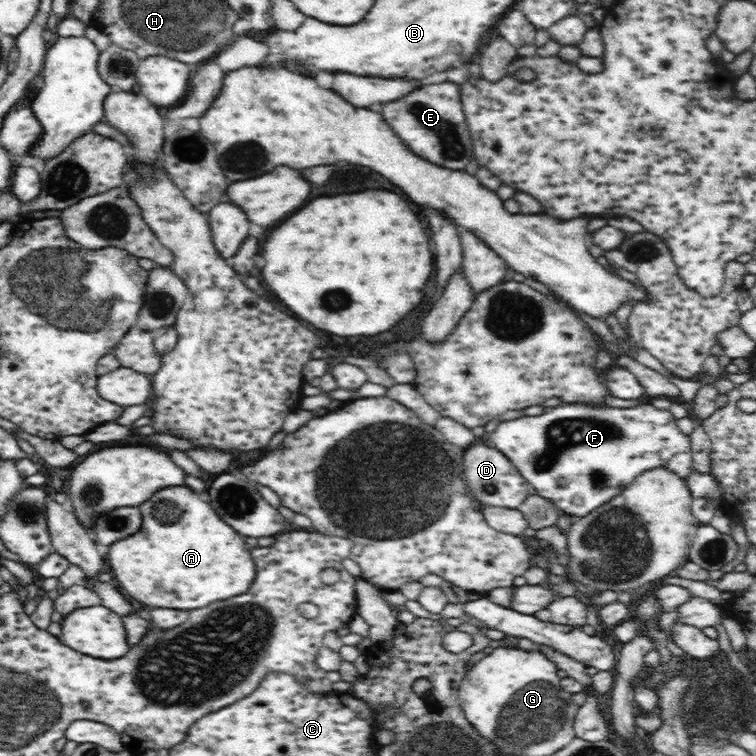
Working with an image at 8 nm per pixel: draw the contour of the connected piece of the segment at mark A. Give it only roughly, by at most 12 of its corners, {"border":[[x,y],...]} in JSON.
{"border":[[186,485],[114,542],[117,586],[154,608],[244,594],[257,570]]}

